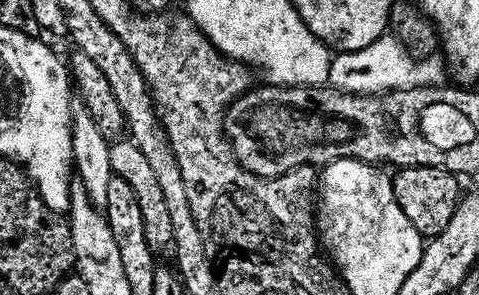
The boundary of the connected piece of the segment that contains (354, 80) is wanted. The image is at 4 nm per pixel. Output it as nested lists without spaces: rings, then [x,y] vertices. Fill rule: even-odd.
[[[383,34],[376,38],[376,42],[368,42],[368,46],[360,50],[337,53],[330,62],[328,84],[339,92],[351,92],[354,96],[380,96],[409,88],[433,87],[436,82],[434,63],[433,59],[412,59],[394,36]]]

